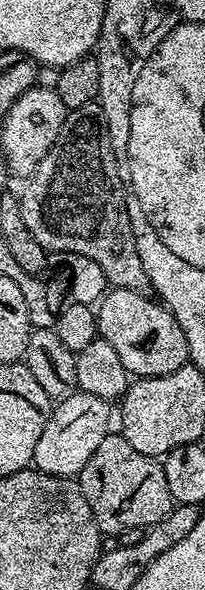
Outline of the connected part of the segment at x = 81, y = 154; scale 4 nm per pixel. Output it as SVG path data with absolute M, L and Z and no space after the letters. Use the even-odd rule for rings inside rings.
M93 101L84 107L71 108L65 114L60 135L44 159L31 172L28 188L19 196L22 220L26 223L35 241L48 253L78 253L90 257L102 269L112 287L121 287L141 293L149 290L148 274L142 265L138 235L132 232L130 209L124 200L124 186L116 168L117 148L108 132L108 122L99 102Z

